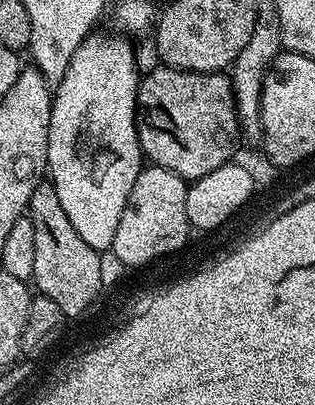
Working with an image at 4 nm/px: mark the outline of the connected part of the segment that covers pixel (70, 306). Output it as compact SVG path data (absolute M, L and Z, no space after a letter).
M50 180L39 182L32 192L28 216L36 235L36 268L32 282L36 290L38 285L37 293L54 301L67 319L84 313L86 309L89 311L95 305L93 302L98 293L104 290L100 276L101 253L93 250L76 232Z

